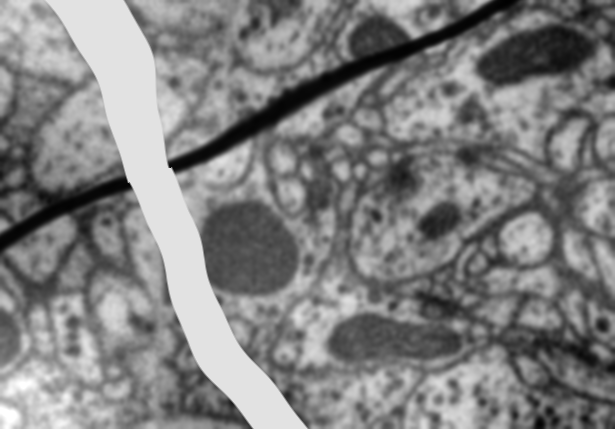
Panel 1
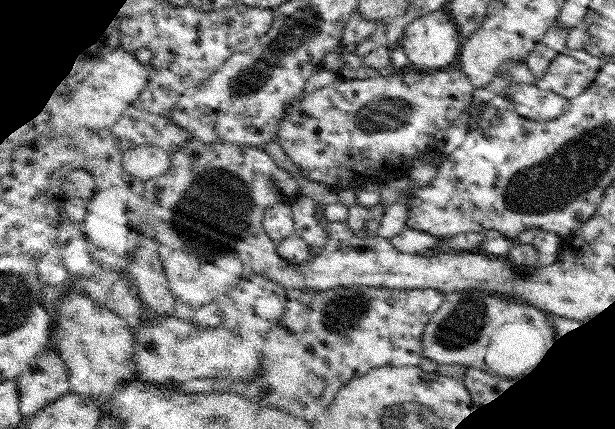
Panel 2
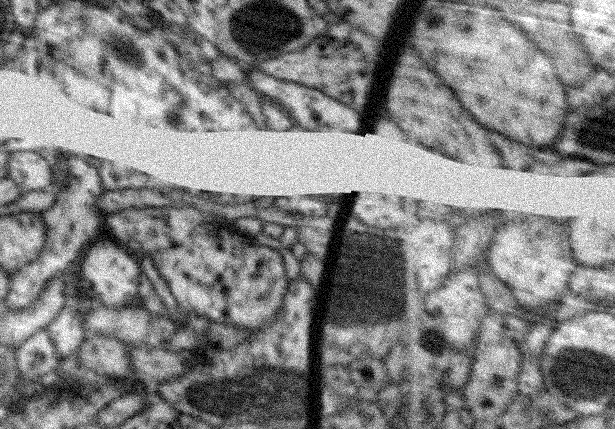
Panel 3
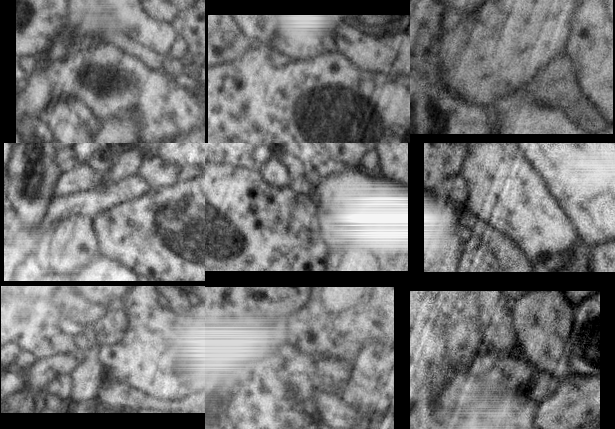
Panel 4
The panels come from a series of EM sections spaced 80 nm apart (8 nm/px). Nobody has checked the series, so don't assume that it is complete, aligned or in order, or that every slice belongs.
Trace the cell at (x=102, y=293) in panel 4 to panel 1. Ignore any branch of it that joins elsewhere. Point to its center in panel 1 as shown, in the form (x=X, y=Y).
(x=526, y=238)

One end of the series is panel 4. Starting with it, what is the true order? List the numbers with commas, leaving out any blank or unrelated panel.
4, 2, 1, 3

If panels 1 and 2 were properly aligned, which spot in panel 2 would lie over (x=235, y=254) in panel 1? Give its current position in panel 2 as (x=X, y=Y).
(x=204, y=219)

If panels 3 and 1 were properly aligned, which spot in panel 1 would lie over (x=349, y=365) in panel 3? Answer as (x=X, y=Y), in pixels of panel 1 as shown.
(x=255, y=326)

